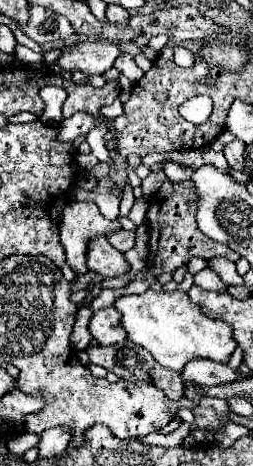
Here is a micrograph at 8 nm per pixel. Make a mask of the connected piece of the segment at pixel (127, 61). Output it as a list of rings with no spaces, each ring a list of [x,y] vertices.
[[[127,53],[119,55],[113,67],[115,67],[115,69],[119,69],[119,71],[121,71],[121,75],[125,75],[131,83],[137,83],[137,81],[143,77],[143,71],[135,65],[133,57],[131,57],[131,55],[127,55]]]

